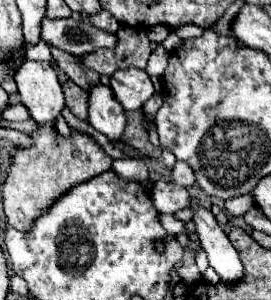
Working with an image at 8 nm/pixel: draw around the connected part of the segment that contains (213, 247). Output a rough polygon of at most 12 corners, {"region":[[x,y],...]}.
{"region":[[191,200],[209,266],[223,284],[243,278],[237,250],[211,210]]}

